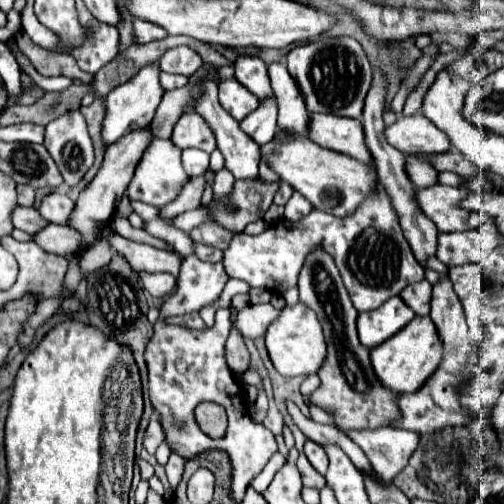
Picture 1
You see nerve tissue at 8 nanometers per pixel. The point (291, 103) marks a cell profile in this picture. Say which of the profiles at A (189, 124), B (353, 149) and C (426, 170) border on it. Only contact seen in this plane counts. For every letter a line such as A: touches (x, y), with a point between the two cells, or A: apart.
A: apart
B: touches (308, 124)
C: apart

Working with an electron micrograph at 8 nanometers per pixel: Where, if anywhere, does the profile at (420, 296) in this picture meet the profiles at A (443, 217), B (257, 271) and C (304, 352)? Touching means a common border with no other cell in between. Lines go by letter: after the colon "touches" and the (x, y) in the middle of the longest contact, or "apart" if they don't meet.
A: apart
B: touches (408, 285)
C: apart

